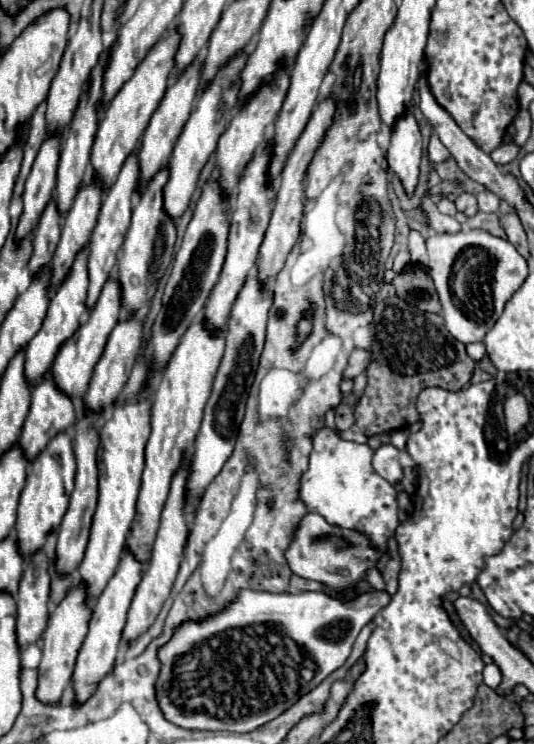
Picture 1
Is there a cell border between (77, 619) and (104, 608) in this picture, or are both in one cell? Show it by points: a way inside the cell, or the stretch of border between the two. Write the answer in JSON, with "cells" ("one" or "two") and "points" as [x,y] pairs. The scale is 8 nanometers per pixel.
{"cells":"two","points":[[70,687],[79,649],[88,633],[93,603]]}

